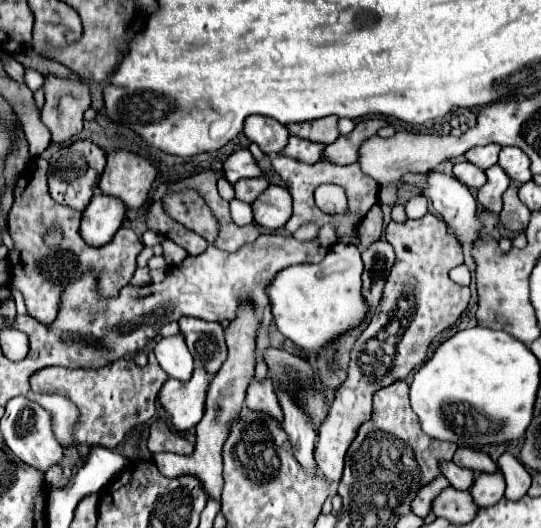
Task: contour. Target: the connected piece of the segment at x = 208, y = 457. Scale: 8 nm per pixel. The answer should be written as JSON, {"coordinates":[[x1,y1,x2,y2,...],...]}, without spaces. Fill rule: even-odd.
{"coordinates":[[241,301,239,309,237,309,237,317,229,323,229,327,225,329,225,339,227,339,227,347,229,347,229,357,223,363,223,367,219,369,219,373,211,379,209,391,207,391,207,401,205,401,205,415,203,419,197,423,195,431,197,431,197,443,195,443,195,451,189,457,179,457,175,453,153,453,153,459,159,467,159,471,165,477,177,477,183,473,191,473,197,479,203,481,203,487,207,491,209,497,219,499,221,497,221,489,223,489,223,461,221,461,221,447,229,435,229,419,233,419,233,415,239,415,243,403,245,403,245,393,249,383,253,381,255,375,255,363,257,363,257,331,261,327,261,317,257,315,255,307,251,301]]}

